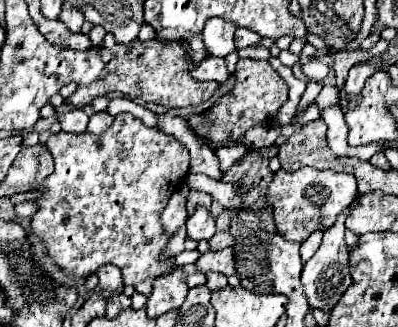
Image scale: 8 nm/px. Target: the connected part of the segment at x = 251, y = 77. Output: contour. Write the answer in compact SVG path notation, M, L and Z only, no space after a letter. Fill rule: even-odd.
M239 59L237 63L237 85L233 89L231 97L221 99L213 109L209 109L203 115L195 115L189 119L191 131L201 137L209 139L215 147L231 147L237 143L239 137L245 135L247 129L251 129L257 123L271 121L279 107L287 101L289 87L287 83L277 75L277 71L269 65L269 61L253 61L253 59Z

